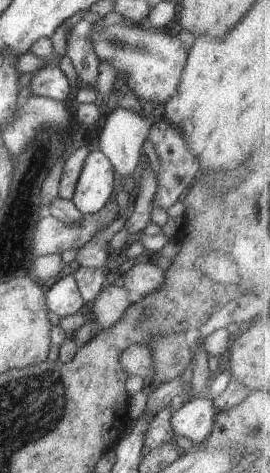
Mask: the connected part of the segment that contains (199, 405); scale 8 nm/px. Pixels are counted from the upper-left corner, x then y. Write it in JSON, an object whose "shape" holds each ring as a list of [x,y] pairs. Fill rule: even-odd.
{"shape":[[[189,397],[170,419],[175,437],[186,437],[199,444],[209,438],[215,421],[215,407],[210,399]]]}

